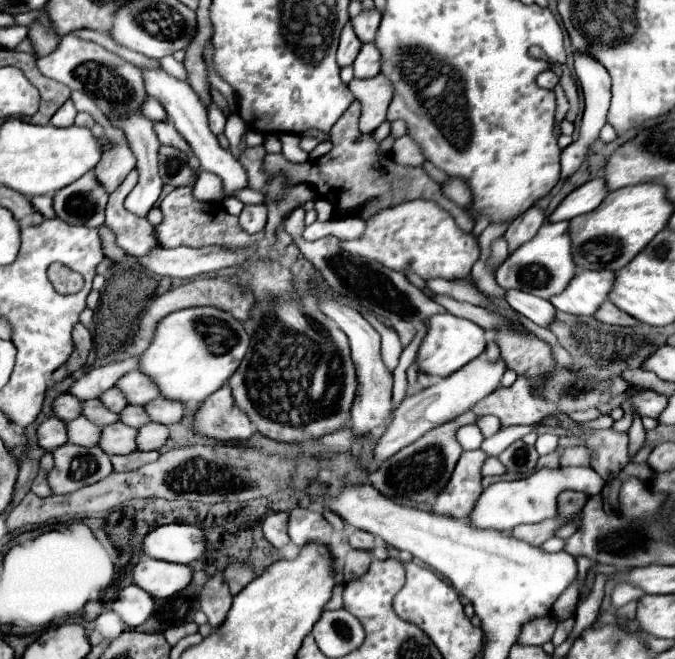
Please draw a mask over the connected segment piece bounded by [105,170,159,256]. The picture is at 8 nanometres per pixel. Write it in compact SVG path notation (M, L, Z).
M131 170L129 176L121 182L121 186L109 196L107 210L105 210L105 226L109 226L115 232L117 244L125 252L141 256L145 254L145 250L153 250L159 246L155 240L154 226L147 218L137 217L123 208L123 200L135 188L137 178L139 178L139 172Z

